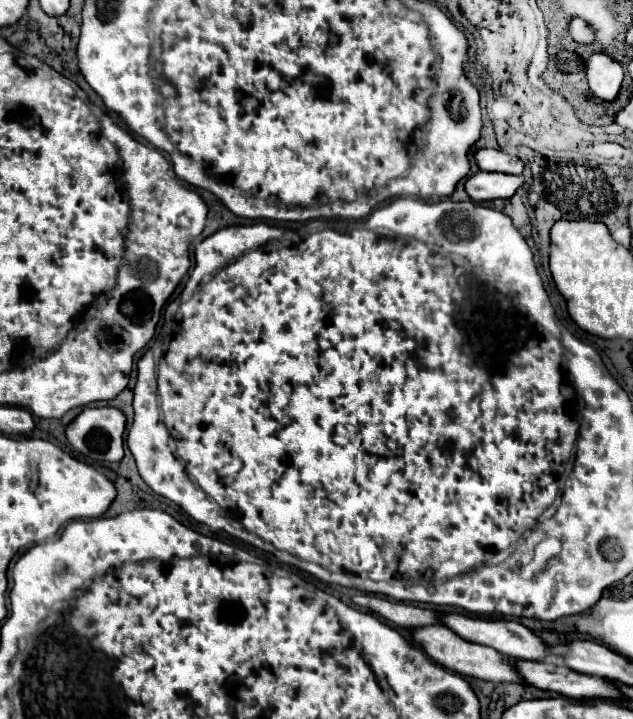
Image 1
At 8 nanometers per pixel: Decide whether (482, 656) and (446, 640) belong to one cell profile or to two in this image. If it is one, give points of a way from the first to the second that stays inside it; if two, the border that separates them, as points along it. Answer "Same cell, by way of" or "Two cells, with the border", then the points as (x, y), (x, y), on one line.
Same cell, by way of (461, 654)

